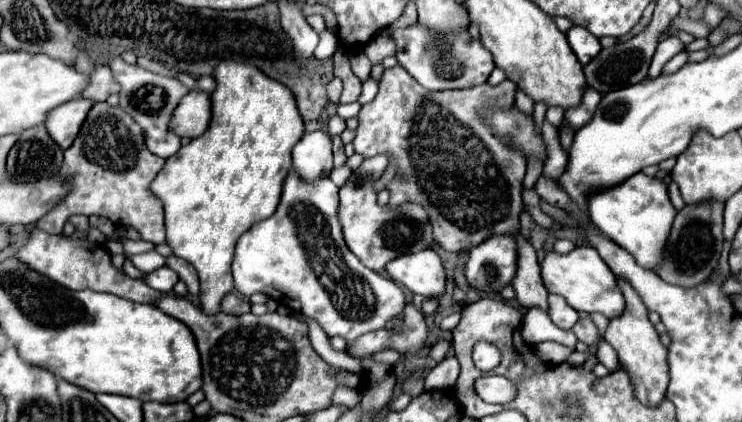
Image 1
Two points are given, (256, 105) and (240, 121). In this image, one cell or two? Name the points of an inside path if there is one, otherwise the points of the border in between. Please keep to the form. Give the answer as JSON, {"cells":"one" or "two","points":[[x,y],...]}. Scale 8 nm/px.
{"cells":"one","points":[[249,114]]}

